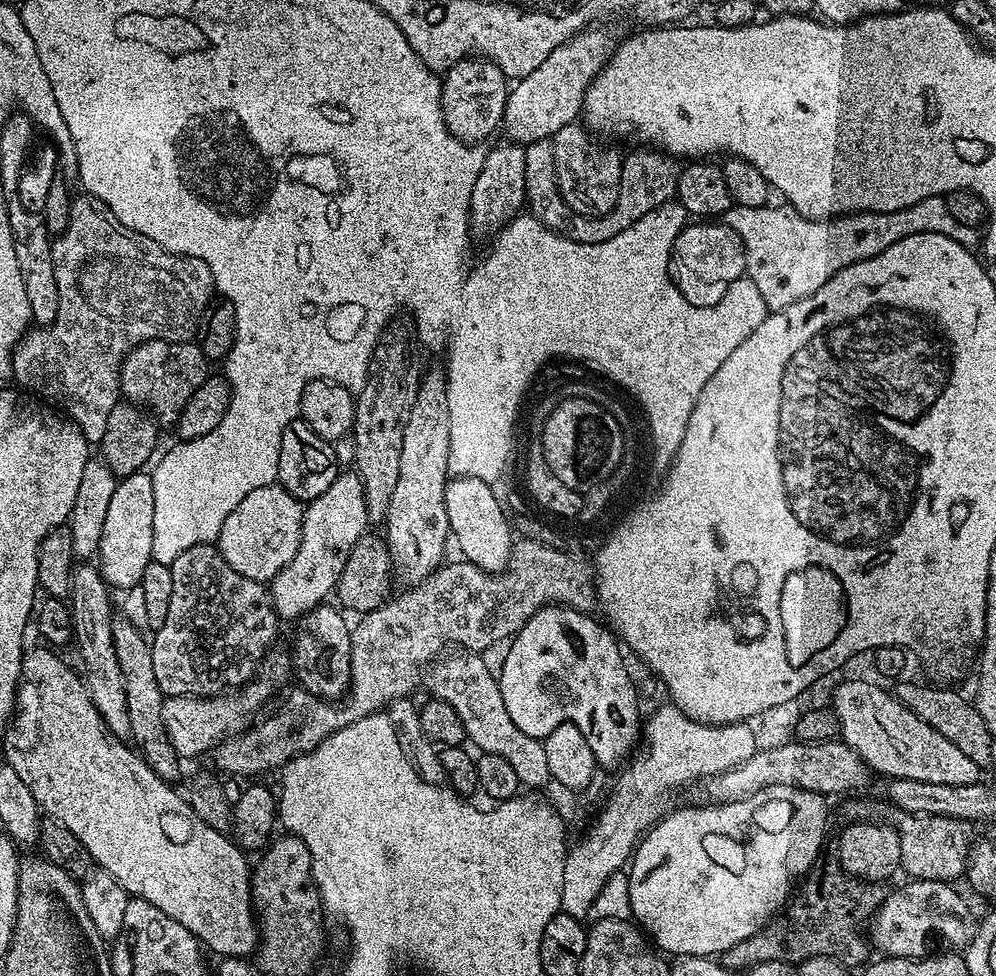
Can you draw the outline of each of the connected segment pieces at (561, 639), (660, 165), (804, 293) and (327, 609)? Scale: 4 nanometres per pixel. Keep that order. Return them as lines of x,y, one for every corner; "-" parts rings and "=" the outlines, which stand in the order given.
551,604
538,610
511,638
507,645
508,653
500,664
500,672
498,668
498,679
502,702
506,702
506,714
510,714
514,726
518,726
522,734
530,734
530,738
543,741
554,727
552,716
560,716
556,718
582,730
590,750
594,750
597,765
604,769
615,764
623,765
637,751
636,743
639,745
642,740
642,716
640,720
636,688
624,665
625,653
611,627
605,626
599,619
596,621
594,617
562,604
=
539,140
527,145
524,148
526,158
524,198
527,211
538,222
542,222
542,226
579,244
606,242
606,238
614,238
614,234
622,234
626,226
634,226
638,218
650,214
650,210
669,203
675,197
678,174
681,170
681,165
663,150
657,150
651,146
640,146
635,150
637,152
632,152
629,156
625,155
620,161
620,189
614,210
601,216
583,216
570,210
570,206
566,206
558,190
558,182
554,174
554,146
551,140
=
931,196
897,212
854,212
831,220
811,220
787,203
779,203
769,202
761,208
733,204
722,218
742,238
747,279
758,286
758,294
762,294
762,302
766,302
769,312
781,312
786,306
814,294
838,270
874,258
886,246
894,246
894,242
910,234
937,232
965,246
973,243
973,229
956,221
944,196
=
325,602
305,612
295,625
296,637
292,640
290,651
290,668
298,679
299,687
316,696
322,696
329,702
335,702
348,691
352,680
350,666
350,646
352,645
352,628
344,621
345,613
339,607

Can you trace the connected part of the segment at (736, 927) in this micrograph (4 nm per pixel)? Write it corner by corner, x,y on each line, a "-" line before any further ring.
779,784
778,786
766,786
764,790
758,790
758,794
750,794
738,802
706,804
695,806
696,808
680,808
677,812
669,811
653,828
644,833
630,857
630,867
627,869
626,875
629,884
631,919
647,933
651,943
661,953
672,958
684,955
716,958
726,950
730,950
730,946
738,946
738,942
742,942
760,931
789,903
798,881
808,875
813,862
817,856
821,855
822,849
825,847
825,845
823,846
824,827
828,824
828,808
824,805
824,800
825,797
821,793
807,792
801,788

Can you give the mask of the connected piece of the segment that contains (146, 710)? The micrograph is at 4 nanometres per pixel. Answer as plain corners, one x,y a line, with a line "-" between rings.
116,618
112,621
112,637
114,638
114,654
118,658
120,672
124,676
126,690
126,706
130,714
131,739
136,740
138,749
149,766
164,780
175,781
180,772
181,761
172,748
171,742
162,722
162,706
165,702
164,691
158,686
158,678
154,678
154,658
152,645
145,633
133,626
129,620

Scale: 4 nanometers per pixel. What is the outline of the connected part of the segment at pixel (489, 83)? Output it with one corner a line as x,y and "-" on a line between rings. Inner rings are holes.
467,56
466,59
458,61
450,66
447,72
443,73
440,85
440,105
442,106
442,118
454,134
454,138
465,140
467,144
480,144
491,134
492,131
501,127
506,102
510,91
509,77
502,74
502,70
492,60
485,56

